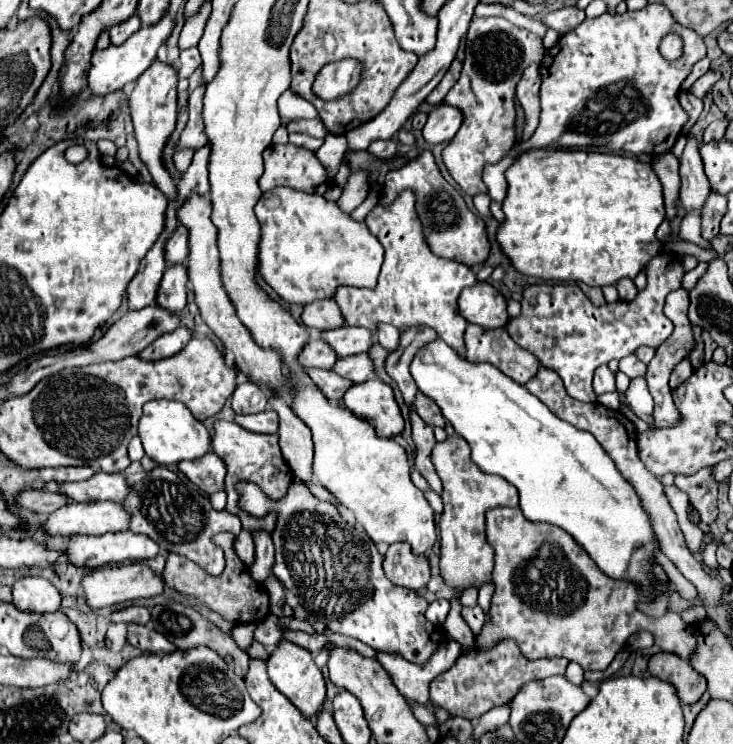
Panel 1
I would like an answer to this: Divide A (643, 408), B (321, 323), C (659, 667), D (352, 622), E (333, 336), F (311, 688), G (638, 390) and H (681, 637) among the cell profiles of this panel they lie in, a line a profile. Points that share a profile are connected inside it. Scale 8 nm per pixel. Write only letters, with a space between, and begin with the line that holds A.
A G
B
C
D
E
F
H

